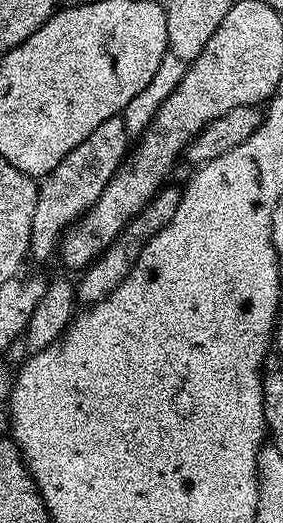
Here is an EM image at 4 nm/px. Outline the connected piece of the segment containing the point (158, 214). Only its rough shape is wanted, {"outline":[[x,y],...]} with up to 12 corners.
{"outline":[[169,183],[125,224],[76,282],[82,304],[121,282],[145,244],[179,211]]}

